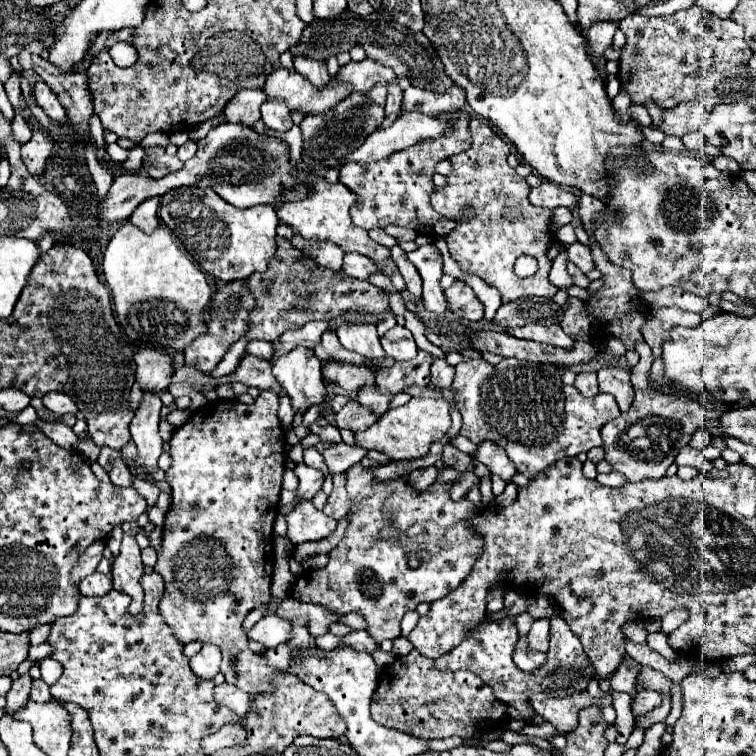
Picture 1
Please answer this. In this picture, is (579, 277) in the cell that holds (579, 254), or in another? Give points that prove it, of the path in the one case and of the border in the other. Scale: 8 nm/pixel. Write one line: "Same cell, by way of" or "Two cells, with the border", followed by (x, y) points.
Two cells, with the border (569, 261), (572, 261), (574, 264), (576, 264), (578, 268), (580, 268), (582, 272), (586, 273)

